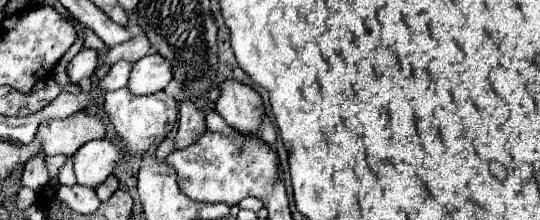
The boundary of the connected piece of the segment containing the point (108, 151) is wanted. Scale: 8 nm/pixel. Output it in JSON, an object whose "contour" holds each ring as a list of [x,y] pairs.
{"contour":[[[101,138],[83,144],[83,148],[79,148],[79,152],[75,152],[73,156],[77,184],[95,188],[109,174],[113,174],[113,170],[123,164],[125,158],[125,152],[115,140]]]}

